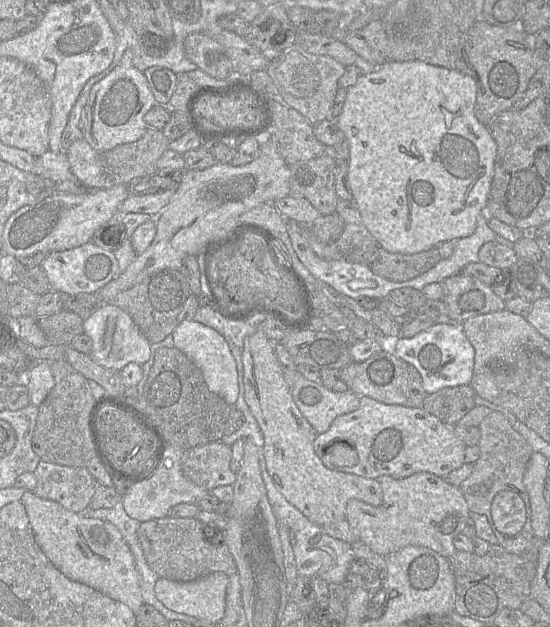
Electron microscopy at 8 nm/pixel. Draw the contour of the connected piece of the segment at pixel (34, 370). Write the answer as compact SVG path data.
M31 362L31 366L20 376L20 384L28 388L30 403L39 406L55 385L50 362Z

